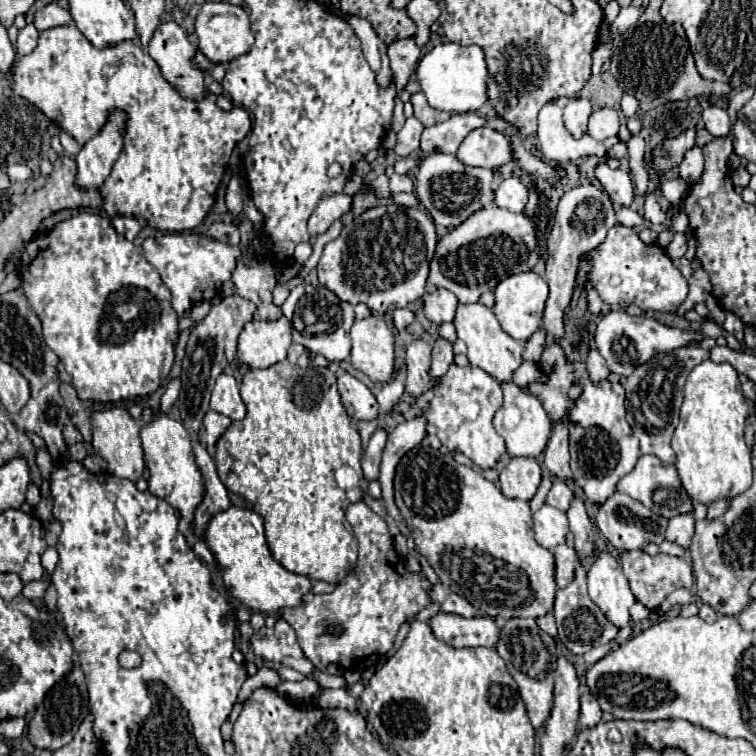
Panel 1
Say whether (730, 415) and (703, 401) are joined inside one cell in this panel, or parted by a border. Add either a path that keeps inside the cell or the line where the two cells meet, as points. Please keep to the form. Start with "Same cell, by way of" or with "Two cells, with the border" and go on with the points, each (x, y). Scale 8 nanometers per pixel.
Same cell, by way of (716, 406)

